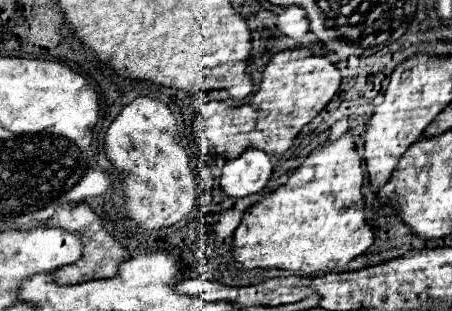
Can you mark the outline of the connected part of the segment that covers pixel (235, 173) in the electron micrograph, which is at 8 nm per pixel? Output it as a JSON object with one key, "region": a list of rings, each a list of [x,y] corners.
{"region":[[[247,148],[247,152],[243,152],[239,158],[225,162],[221,188],[227,196],[235,198],[257,194],[267,186],[273,168],[275,166],[269,154],[257,148]]]}

